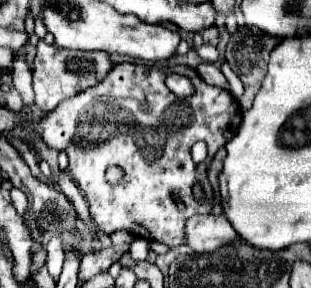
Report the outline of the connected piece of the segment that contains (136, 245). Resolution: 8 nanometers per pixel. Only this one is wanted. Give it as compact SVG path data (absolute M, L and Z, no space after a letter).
M135 238L130 244L130 256L133 260L146 260L148 251L150 249L149 241L144 238Z

